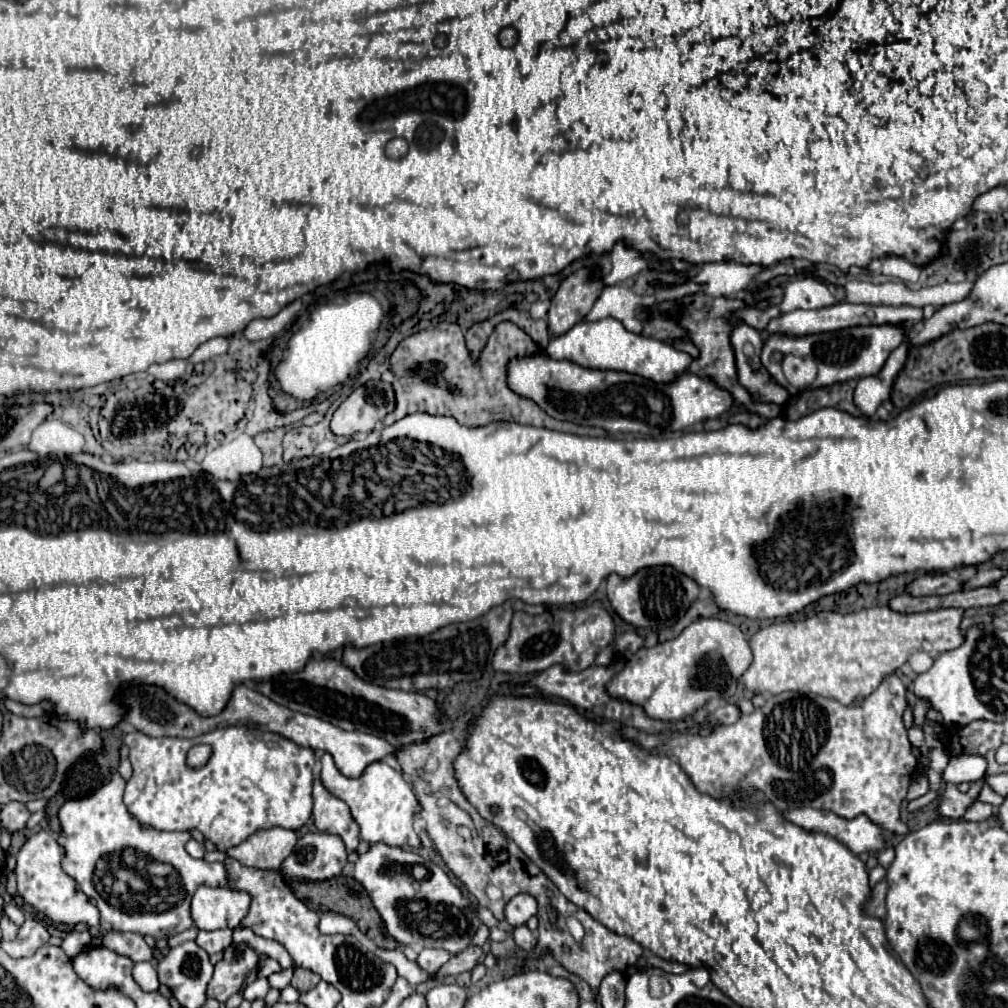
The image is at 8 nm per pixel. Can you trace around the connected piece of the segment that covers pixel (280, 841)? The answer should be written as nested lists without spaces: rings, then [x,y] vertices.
[[[259,829],[253,835],[249,835],[239,847],[227,851],[227,855],[247,867],[279,869],[283,859],[291,853],[291,847],[295,847],[295,843],[297,833],[291,829]]]

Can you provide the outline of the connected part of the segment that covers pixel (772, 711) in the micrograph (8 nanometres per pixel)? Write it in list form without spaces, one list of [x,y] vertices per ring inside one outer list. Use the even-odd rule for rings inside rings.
[[[891,673],[881,685],[865,697],[861,705],[841,705],[839,701],[825,699],[819,695],[805,695],[785,691],[767,699],[767,703],[751,715],[741,715],[733,725],[719,725],[709,735],[647,735],[637,729],[629,729],[619,725],[625,737],[639,741],[645,749],[661,747],[663,741],[669,743],[669,751],[673,751],[675,759],[683,767],[683,771],[691,777],[695,787],[703,793],[715,797],[741,797],[741,791],[759,789],[765,797],[779,809],[791,811],[797,807],[815,807],[825,811],[835,811],[847,819],[865,813],[871,821],[879,823],[885,831],[905,835],[909,829],[899,819],[901,801],[907,795],[907,787],[911,783],[911,775],[915,775],[917,759],[911,753],[911,743],[907,739],[907,727],[903,723],[905,711],[905,685],[901,679]]]

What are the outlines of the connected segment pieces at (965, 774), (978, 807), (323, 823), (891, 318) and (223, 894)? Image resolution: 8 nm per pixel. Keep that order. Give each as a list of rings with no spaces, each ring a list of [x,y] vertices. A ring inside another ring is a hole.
[[[959,755],[959,757],[951,757],[949,765],[943,773],[943,779],[947,783],[973,783],[977,779],[983,779],[983,771],[987,769],[987,763],[983,757],[979,755]]]
[[[975,802],[975,805],[971,807],[971,811],[965,815],[969,821],[985,821],[993,815],[993,807],[989,803]]]
[[[319,777],[313,782],[312,817],[315,827],[325,833],[339,835],[347,847],[347,853],[355,851],[359,845],[359,825],[355,823],[345,801],[327,793]]]
[[[835,303],[825,309],[817,311],[789,311],[785,315],[779,315],[777,319],[771,319],[769,325],[765,327],[767,333],[783,333],[783,335],[811,335],[811,333],[827,333],[827,331],[837,331],[845,327],[855,327],[855,325],[883,325],[883,323],[895,323],[895,325],[905,325],[913,327],[919,323],[923,317],[923,311],[919,307],[893,307],[893,305],[853,305],[853,303]]]
[[[199,887],[191,901],[195,925],[205,931],[237,927],[249,911],[251,897],[227,887]]]

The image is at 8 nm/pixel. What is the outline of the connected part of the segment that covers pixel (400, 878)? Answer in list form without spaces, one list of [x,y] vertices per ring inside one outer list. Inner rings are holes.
[[[375,843],[355,861],[353,877],[367,889],[387,935],[403,945],[435,947],[457,955],[471,945],[471,937],[481,927],[477,907],[463,897],[449,875],[413,851]],[[411,899],[413,903],[401,903]]]

